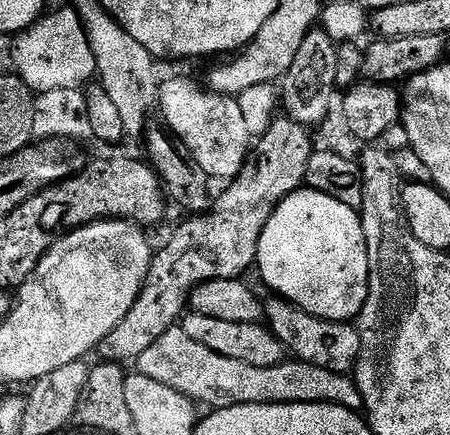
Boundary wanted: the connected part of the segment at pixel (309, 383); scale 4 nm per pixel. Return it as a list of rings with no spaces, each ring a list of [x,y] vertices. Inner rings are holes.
[[[175,328],[164,332],[144,356],[136,363],[137,373],[148,376],[148,380],[156,380],[159,384],[168,384],[168,388],[176,388],[184,396],[188,396],[195,404],[210,406],[211,411],[232,408],[240,404],[316,404],[327,402],[343,406],[358,412],[363,409],[362,393],[353,377],[336,372],[328,372],[328,368],[316,368],[316,364],[283,360],[272,368],[252,368],[252,364],[244,364],[241,360],[231,360],[228,356],[220,356],[220,352],[212,352],[212,348],[204,348],[204,344],[196,344],[188,332]]]

